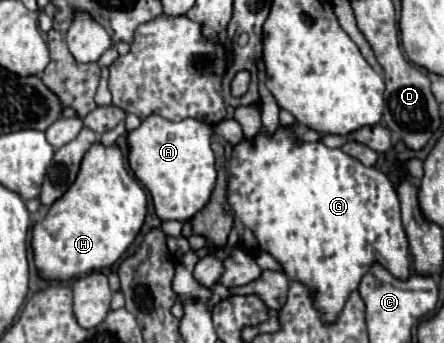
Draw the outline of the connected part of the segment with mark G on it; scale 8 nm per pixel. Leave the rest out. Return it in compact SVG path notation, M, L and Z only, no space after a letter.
M279 127L273 137L267 137L261 131L253 141L243 139L233 147L227 199L235 217L255 233L259 247L273 255L287 279L299 281L309 289L313 307L317 307L325 325L337 321L349 295L359 289L369 265L379 263L401 281L411 275L411 253L401 225L399 197L389 177L375 167L361 165L341 149L329 149L319 141L297 145L293 129Z

